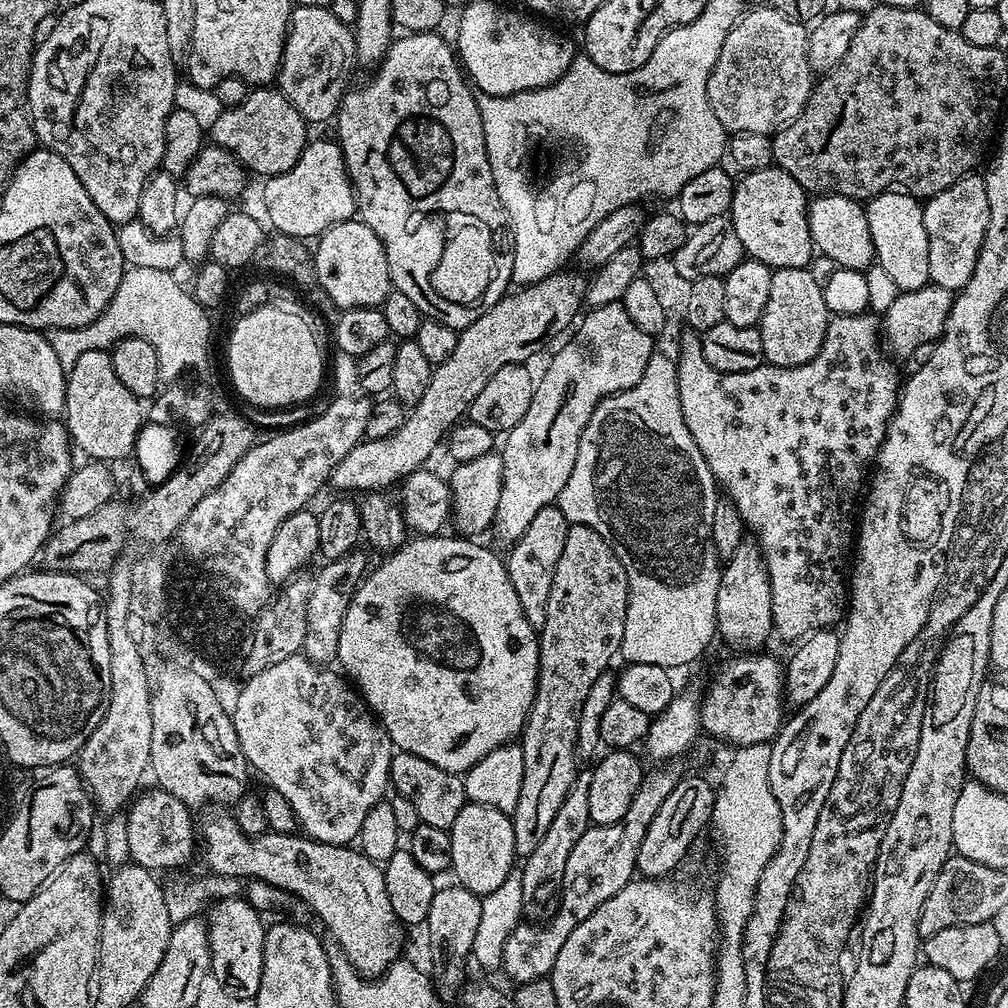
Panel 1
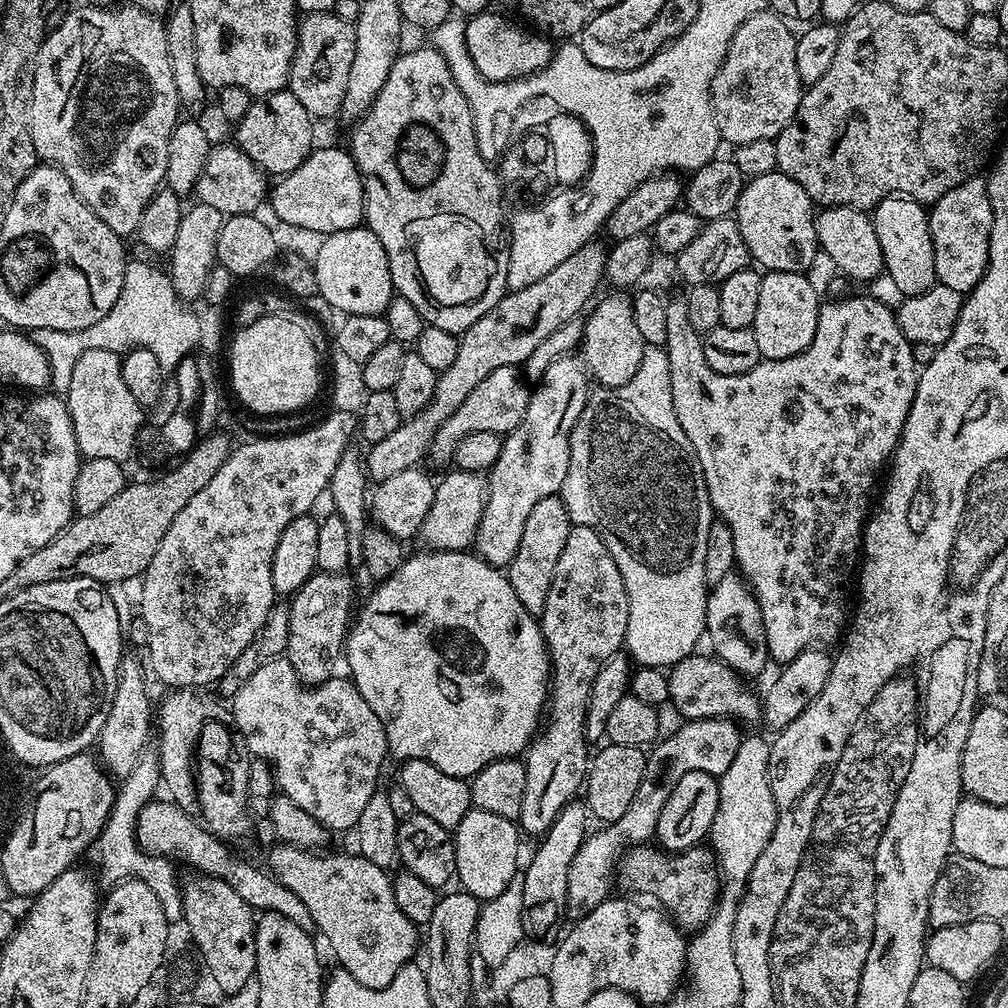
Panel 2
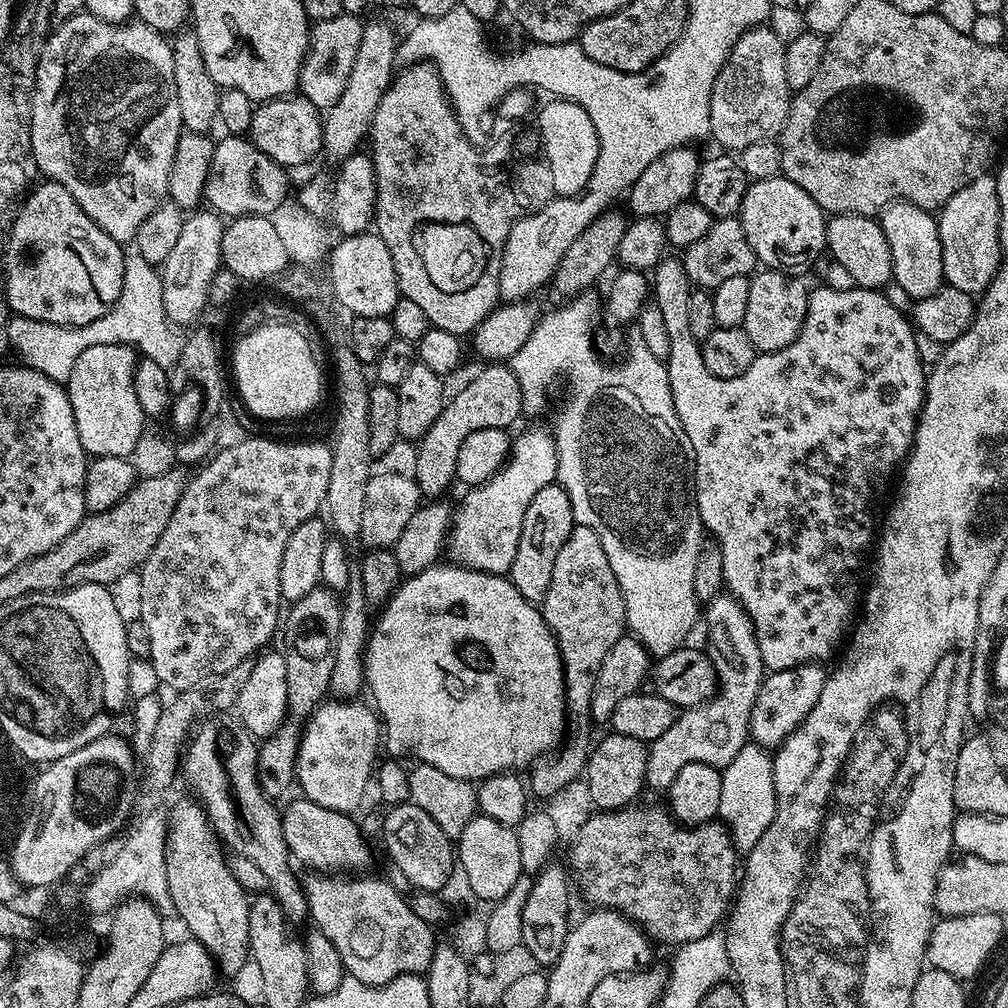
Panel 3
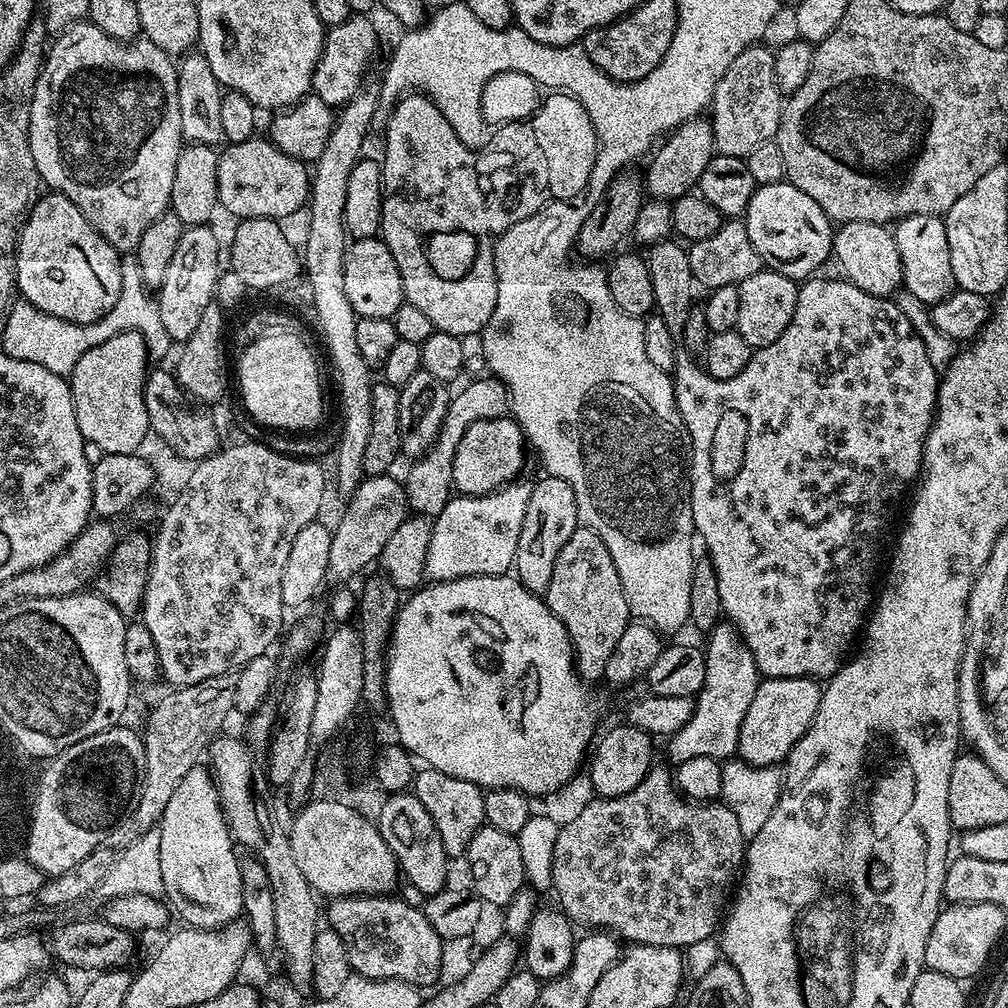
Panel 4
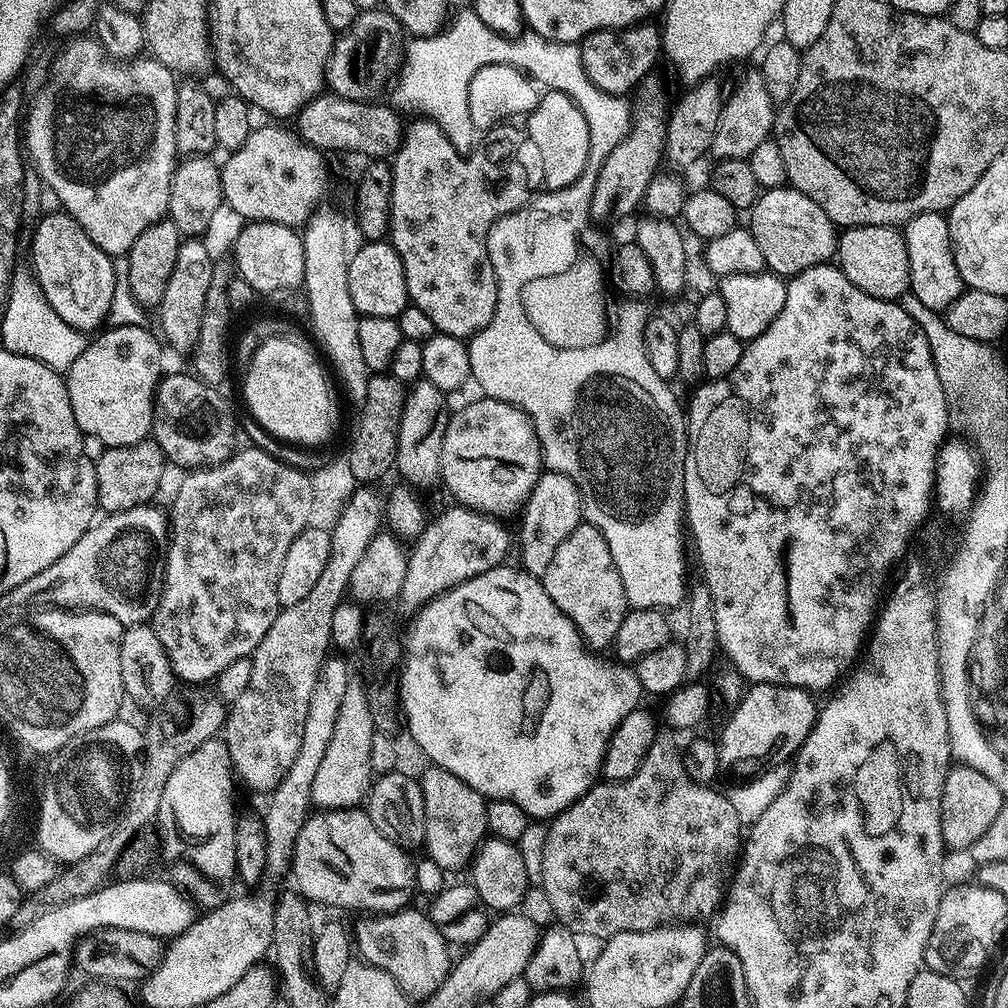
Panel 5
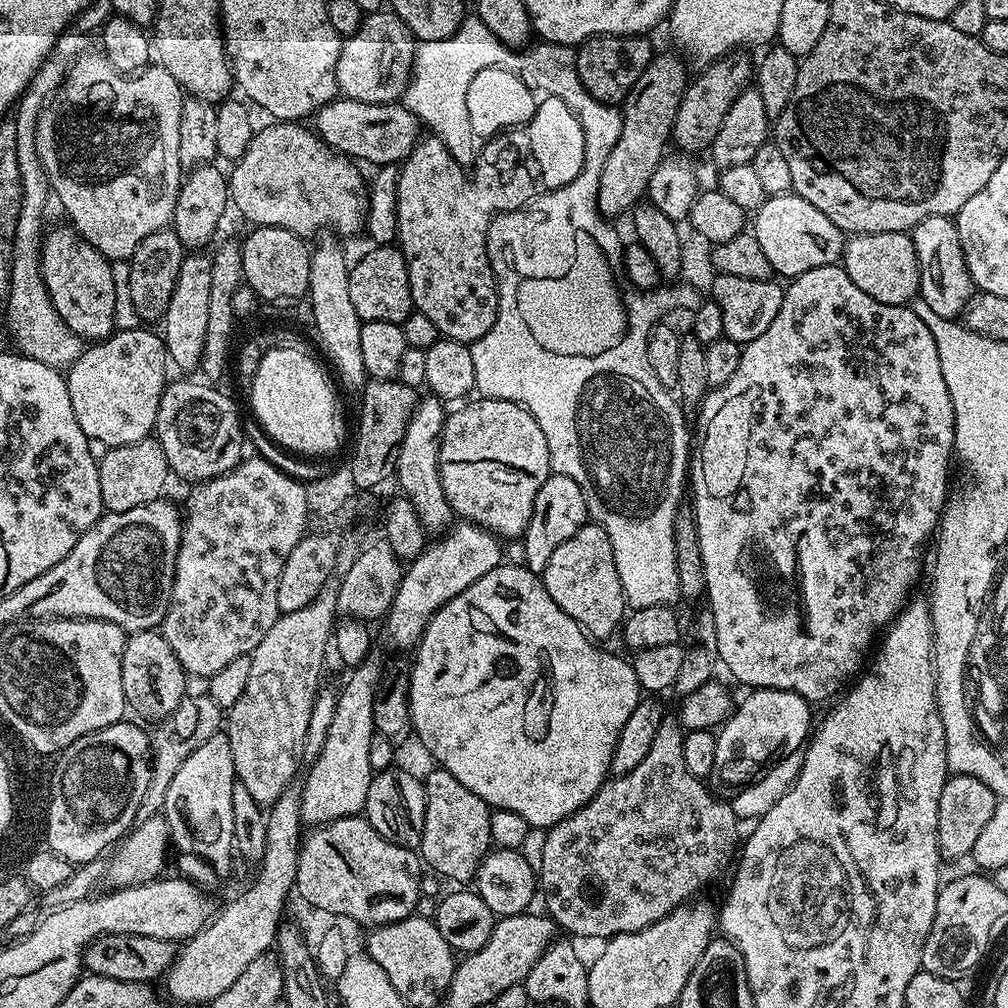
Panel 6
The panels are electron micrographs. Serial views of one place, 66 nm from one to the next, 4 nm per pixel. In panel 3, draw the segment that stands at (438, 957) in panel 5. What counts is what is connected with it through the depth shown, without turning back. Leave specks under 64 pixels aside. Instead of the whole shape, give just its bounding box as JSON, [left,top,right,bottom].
[303,874,438,988]

